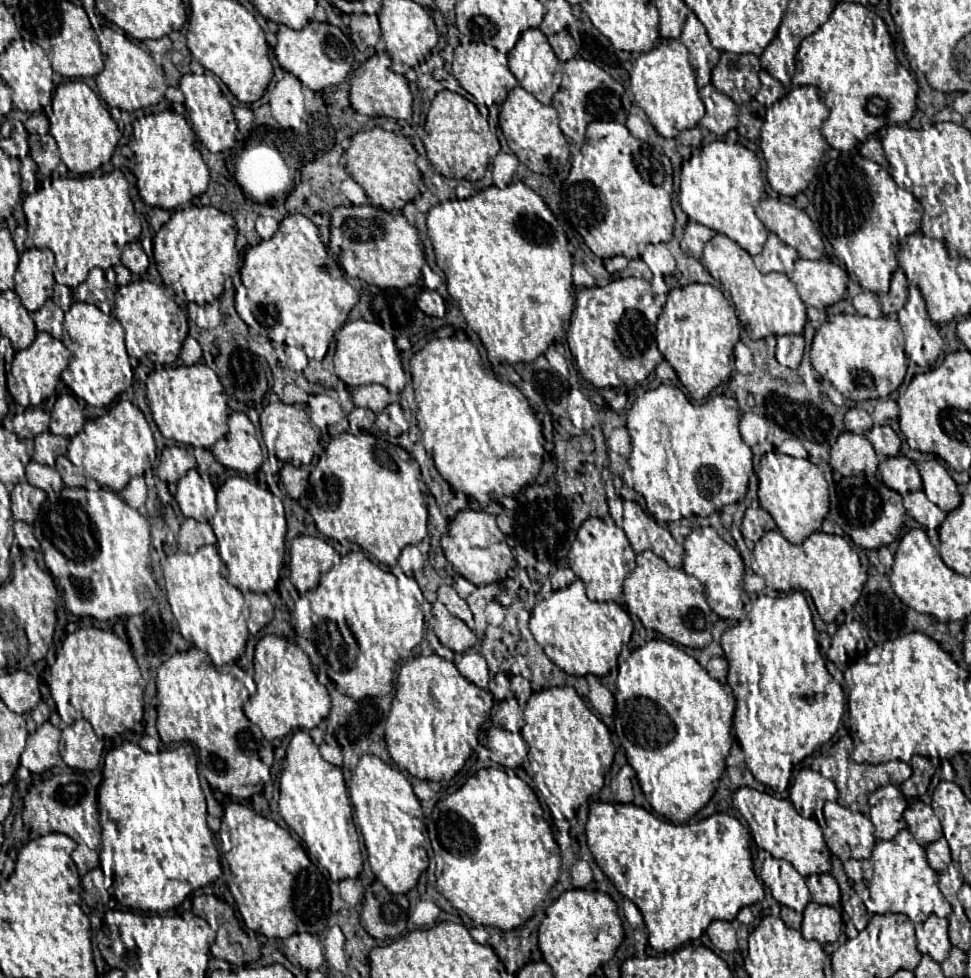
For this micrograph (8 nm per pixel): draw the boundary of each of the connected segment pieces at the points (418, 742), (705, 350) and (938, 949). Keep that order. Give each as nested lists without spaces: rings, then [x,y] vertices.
[[[431,654],[431,656],[417,656],[407,660],[397,676],[395,686],[395,700],[391,702],[391,712],[385,724],[385,744],[395,760],[397,766],[405,768],[411,776],[419,780],[433,780],[433,782],[447,782],[451,780],[461,768],[465,766],[467,758],[471,756],[479,743],[481,733],[488,734],[485,720],[490,716],[493,707],[493,695],[489,690],[477,688],[473,682],[465,680],[453,662]]]
[[[687,284],[673,288],[657,320],[657,346],[675,368],[681,384],[693,400],[703,400],[713,388],[729,380],[735,370],[733,348],[739,342],[739,320],[723,292],[711,284]]]
[[[931,914],[925,922],[915,926],[915,932],[921,954],[931,956],[935,962],[943,962],[949,956],[951,942],[947,936],[947,918],[937,918]]]

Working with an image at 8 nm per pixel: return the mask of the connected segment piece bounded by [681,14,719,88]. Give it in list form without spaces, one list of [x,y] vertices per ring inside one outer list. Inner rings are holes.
[[[689,14],[683,32],[681,32],[681,42],[689,50],[689,62],[695,70],[697,76],[697,86],[703,88],[711,84],[711,70],[719,62],[719,50],[715,50],[709,42],[705,26],[699,22],[695,14]]]

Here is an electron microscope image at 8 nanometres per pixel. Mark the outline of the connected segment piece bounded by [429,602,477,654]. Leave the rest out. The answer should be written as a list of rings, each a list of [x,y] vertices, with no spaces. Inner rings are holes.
[[[441,602],[433,604],[431,614],[433,614],[433,618],[429,620],[429,624],[443,646],[453,650],[455,654],[461,654],[461,652],[473,648],[473,644],[477,640],[475,634],[467,628],[467,624],[463,620],[449,614],[449,610]]]

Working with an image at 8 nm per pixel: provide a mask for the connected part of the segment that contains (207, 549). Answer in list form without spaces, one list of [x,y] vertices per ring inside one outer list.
[[[201,546],[195,554],[175,552],[163,566],[167,600],[175,620],[179,622],[183,638],[209,654],[215,666],[235,662],[245,652],[245,642],[249,636],[247,602],[243,600],[243,594],[223,578],[221,566],[223,562],[215,546]]]

